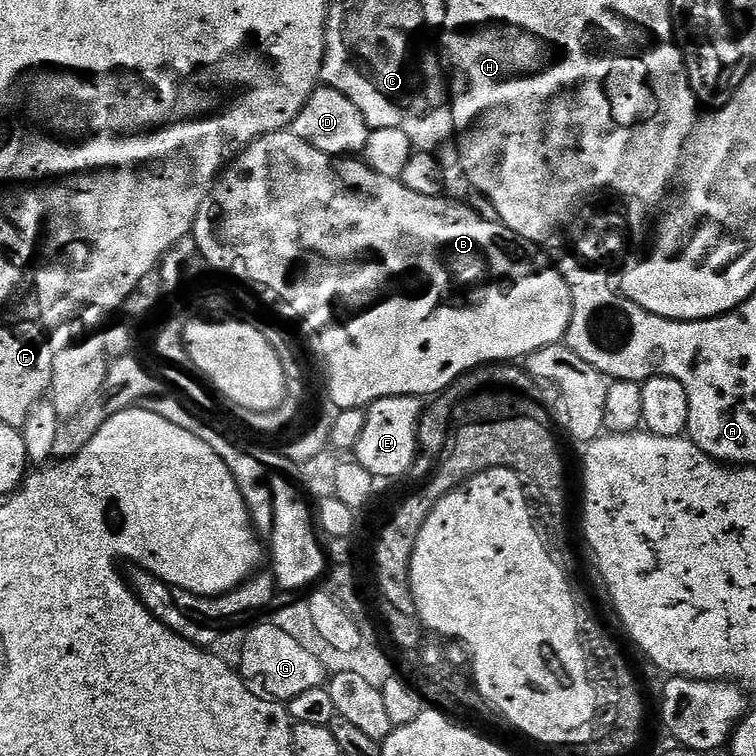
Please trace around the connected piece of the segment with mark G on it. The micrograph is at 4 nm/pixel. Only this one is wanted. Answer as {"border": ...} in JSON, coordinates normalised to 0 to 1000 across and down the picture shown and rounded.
{"border":[[[357,823],[340,824],[324,840],[315,888],[328,902],[344,899],[345,907],[351,910],[348,914],[365,929],[394,923],[394,918],[425,909],[431,899],[431,893],[429,894],[431,880],[421,870],[415,870],[415,865],[410,865],[410,860],[405,860],[399,849],[389,849],[389,844],[378,839],[378,833],[368,833],[368,828]]]}

